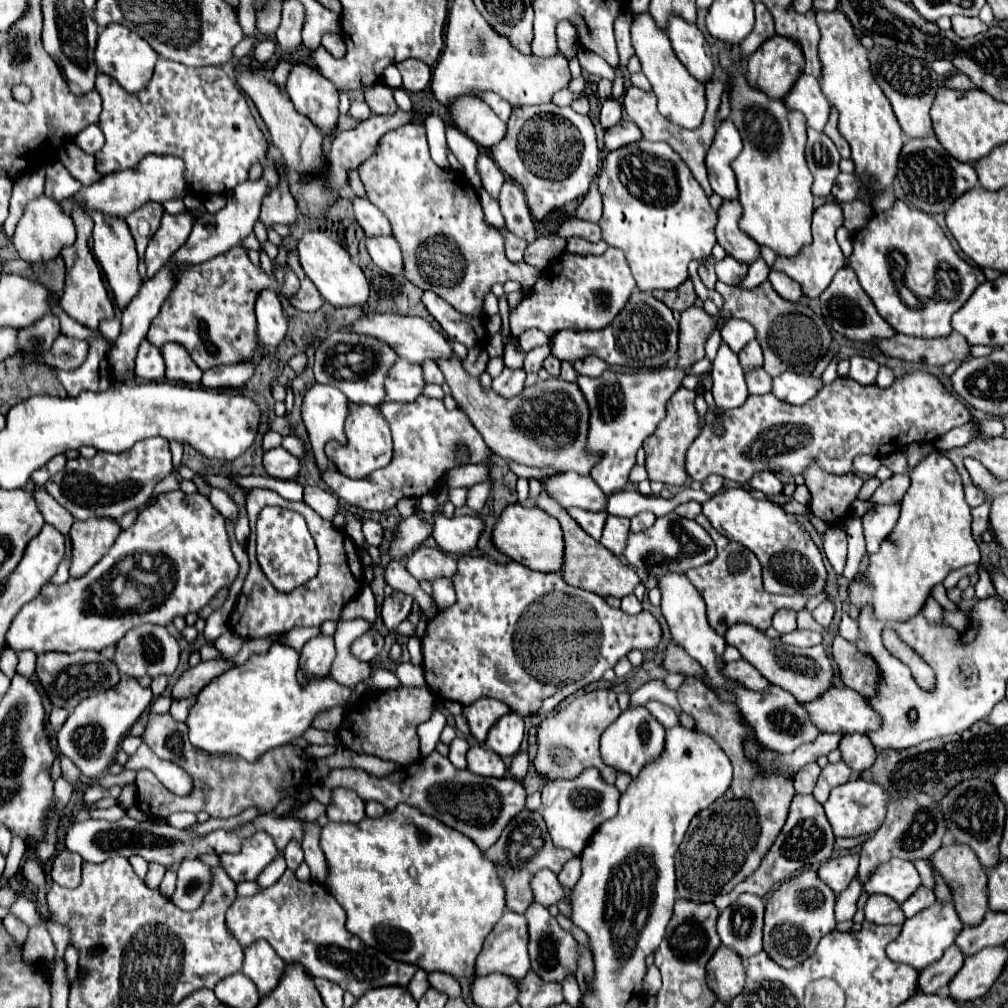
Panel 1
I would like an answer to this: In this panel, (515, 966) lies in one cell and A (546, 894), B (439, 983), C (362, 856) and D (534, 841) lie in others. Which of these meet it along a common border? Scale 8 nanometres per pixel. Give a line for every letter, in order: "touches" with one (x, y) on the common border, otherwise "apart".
A: apart
B: apart
C: touches (484, 941)
D: touches (514, 911)

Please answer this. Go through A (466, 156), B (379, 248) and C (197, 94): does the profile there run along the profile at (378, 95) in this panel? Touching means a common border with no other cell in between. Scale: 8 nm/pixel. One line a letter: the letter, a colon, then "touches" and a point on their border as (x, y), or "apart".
A: apart
B: apart
C: apart

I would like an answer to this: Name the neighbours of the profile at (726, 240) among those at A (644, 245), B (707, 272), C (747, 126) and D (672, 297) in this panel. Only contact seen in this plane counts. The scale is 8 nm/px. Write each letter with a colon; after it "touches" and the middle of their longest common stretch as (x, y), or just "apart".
A: touches (715, 226)
B: apart
C: touches (741, 229)
D: apart

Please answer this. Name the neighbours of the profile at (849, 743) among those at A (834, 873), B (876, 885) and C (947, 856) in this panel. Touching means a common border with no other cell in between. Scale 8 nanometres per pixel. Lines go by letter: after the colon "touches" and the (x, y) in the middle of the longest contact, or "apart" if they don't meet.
A: apart
B: apart
C: apart

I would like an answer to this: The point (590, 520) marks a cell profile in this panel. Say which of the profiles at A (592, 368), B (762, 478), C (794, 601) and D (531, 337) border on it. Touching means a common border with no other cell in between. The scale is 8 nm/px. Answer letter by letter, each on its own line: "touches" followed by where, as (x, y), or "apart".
A: apart
B: apart
C: apart
D: apart

